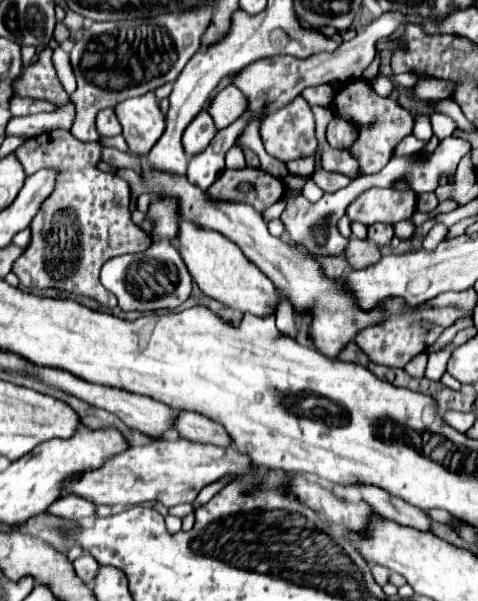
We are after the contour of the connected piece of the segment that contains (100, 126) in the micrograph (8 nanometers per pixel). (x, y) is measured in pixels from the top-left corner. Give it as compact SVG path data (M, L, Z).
M105 108L97 114L95 118L95 126L99 130L99 134L103 134L106 137L119 136L121 134L121 126L119 126L119 120L115 118L115 112L113 108Z

